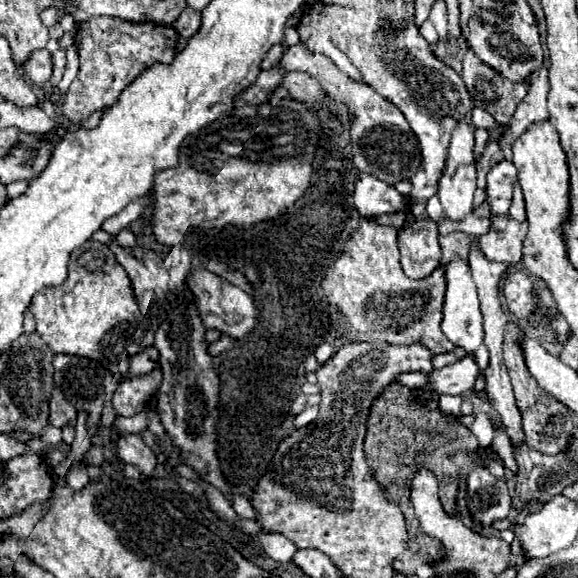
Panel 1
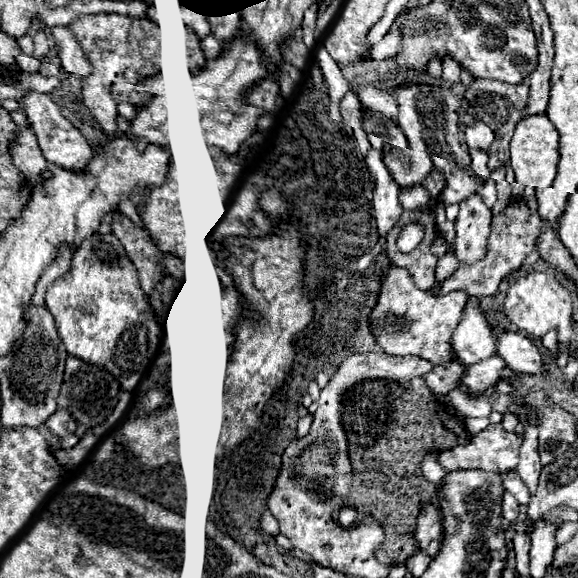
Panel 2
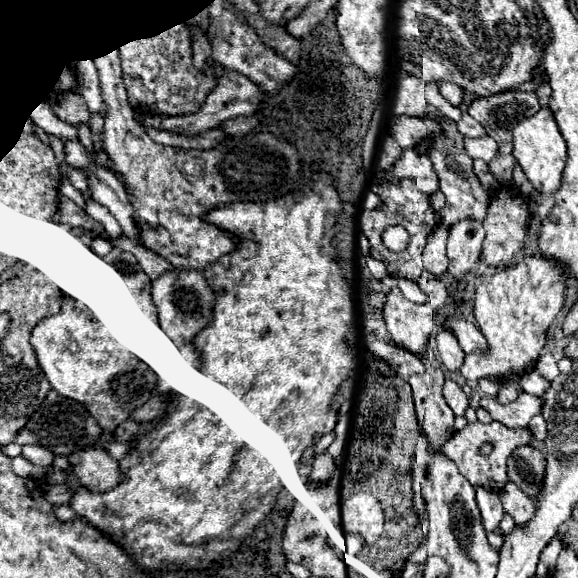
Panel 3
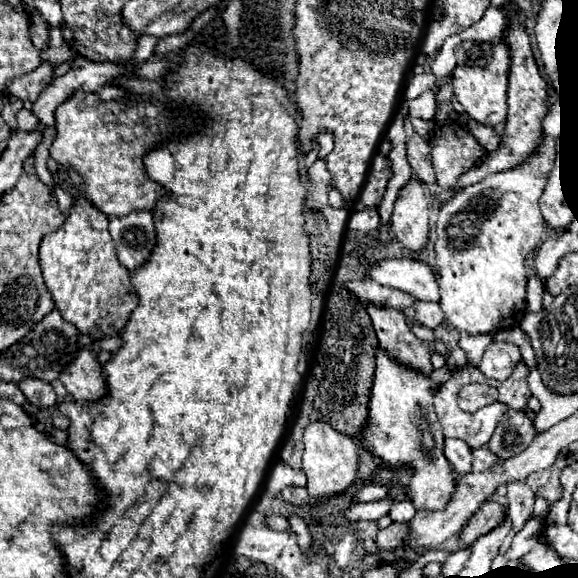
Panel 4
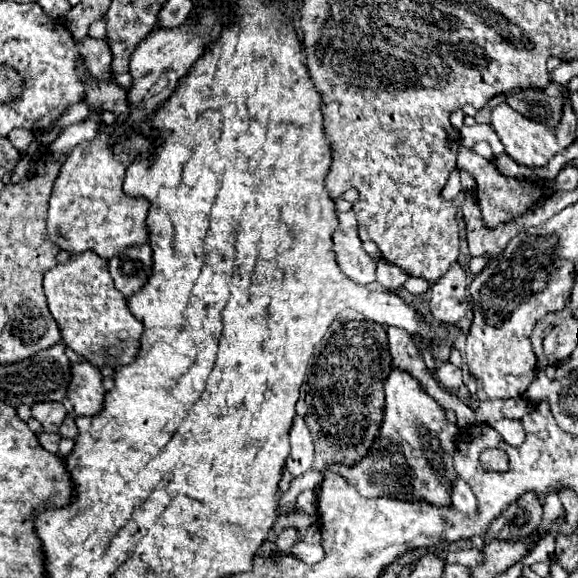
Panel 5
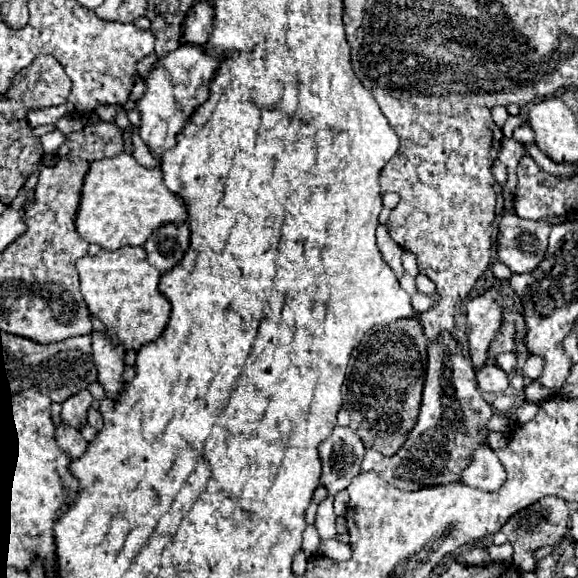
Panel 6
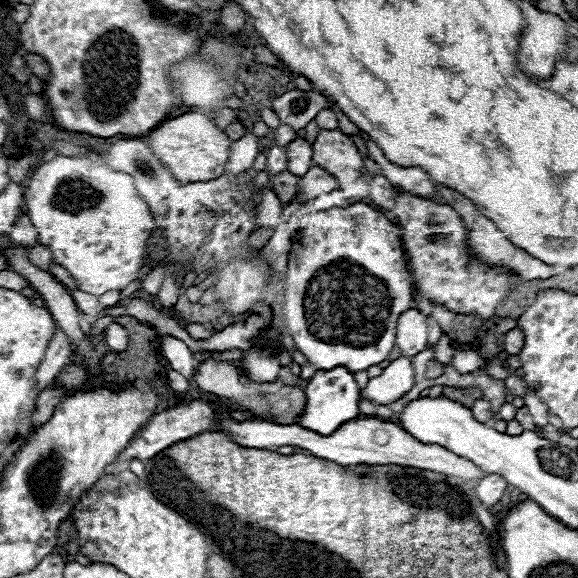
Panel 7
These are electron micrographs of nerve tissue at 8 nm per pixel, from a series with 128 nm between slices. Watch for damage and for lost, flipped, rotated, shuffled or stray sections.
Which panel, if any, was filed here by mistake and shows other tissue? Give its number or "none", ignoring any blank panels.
7

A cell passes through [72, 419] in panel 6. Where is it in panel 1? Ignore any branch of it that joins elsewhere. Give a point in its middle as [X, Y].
[62, 412]

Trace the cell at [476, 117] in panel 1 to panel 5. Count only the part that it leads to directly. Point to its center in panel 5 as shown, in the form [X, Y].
[501, 198]

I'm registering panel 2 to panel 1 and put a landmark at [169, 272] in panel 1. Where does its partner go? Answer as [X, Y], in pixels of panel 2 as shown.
[167, 291]

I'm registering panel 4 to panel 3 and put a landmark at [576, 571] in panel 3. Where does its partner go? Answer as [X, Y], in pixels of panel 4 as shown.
[558, 515]

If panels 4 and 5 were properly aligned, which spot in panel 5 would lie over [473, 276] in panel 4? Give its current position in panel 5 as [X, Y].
[495, 343]

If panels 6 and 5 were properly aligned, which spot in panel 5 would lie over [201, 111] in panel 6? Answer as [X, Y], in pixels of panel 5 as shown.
[159, 113]

